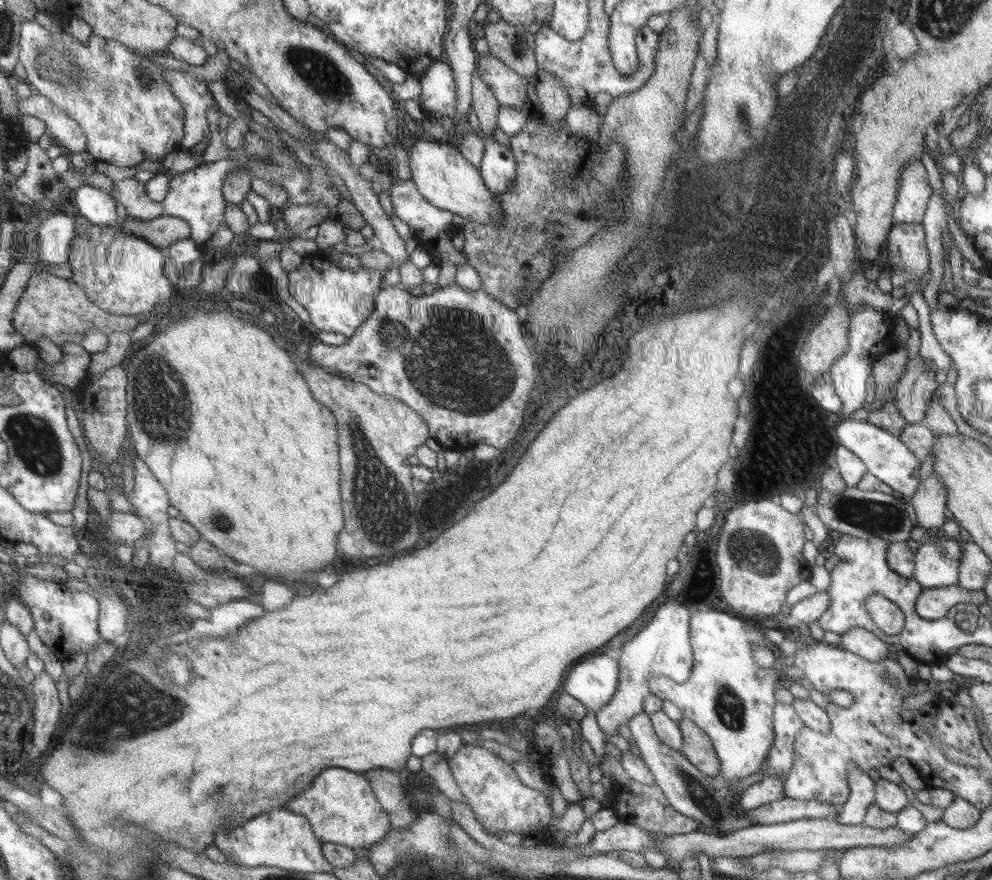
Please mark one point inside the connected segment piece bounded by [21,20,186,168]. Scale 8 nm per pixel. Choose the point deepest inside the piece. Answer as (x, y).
(125, 124)

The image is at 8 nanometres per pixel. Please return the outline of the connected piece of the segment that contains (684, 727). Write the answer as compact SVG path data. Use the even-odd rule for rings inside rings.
M685 717L678 722L678 726L684 740L681 752L686 754L686 758L706 776L720 776L722 762L708 733L704 732L695 721Z

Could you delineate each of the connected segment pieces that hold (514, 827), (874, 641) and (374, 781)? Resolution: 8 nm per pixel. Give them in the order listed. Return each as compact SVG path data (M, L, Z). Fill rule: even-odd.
M462 745L447 762L466 805L472 809L478 824L488 834L498 839L504 839L503 832L528 832L534 837L549 837L554 818L551 800L539 789L528 788L528 785L519 779L515 768L497 753L474 745Z
M854 627L840 635L840 648L848 650L860 656L860 658L870 662L879 662L888 660L887 643L880 640L875 634L868 629Z
M374 768L365 773L380 804L391 816L392 828L408 830L416 823L419 813L408 803L408 791L402 785L399 773L386 768Z

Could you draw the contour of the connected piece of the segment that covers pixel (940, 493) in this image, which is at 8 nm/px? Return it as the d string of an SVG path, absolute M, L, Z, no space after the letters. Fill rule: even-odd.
M931 473L926 479L920 481L918 489L910 497L910 504L916 511L918 525L934 532L939 532L946 520L946 490L944 483L938 475Z

